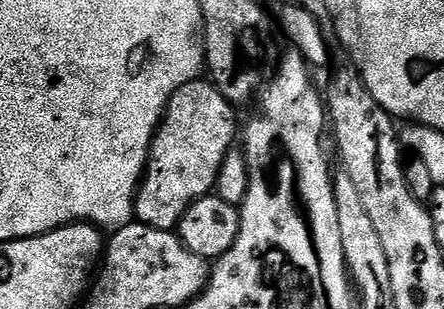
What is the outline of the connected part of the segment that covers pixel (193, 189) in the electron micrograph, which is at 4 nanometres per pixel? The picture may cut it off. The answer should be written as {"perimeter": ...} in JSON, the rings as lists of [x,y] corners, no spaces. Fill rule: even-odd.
{"perimeter":[[[199,80],[184,84],[174,93],[166,106],[158,131],[154,133],[154,143],[150,145],[150,160],[142,184],[134,200],[134,218],[157,230],[177,231],[178,221],[186,216],[190,203],[197,202],[214,190],[220,166],[228,152],[235,149],[234,137],[239,137],[240,122],[234,115],[235,107],[219,92],[209,80]]]}

